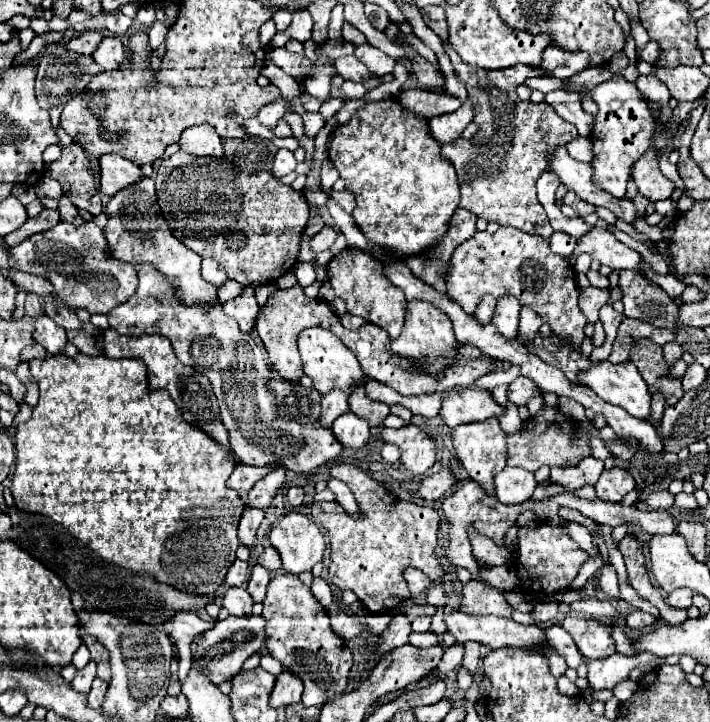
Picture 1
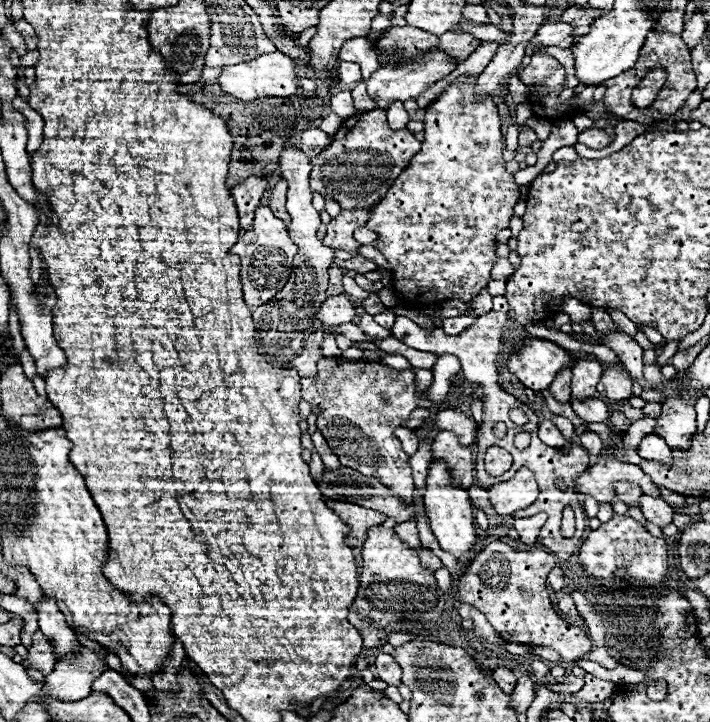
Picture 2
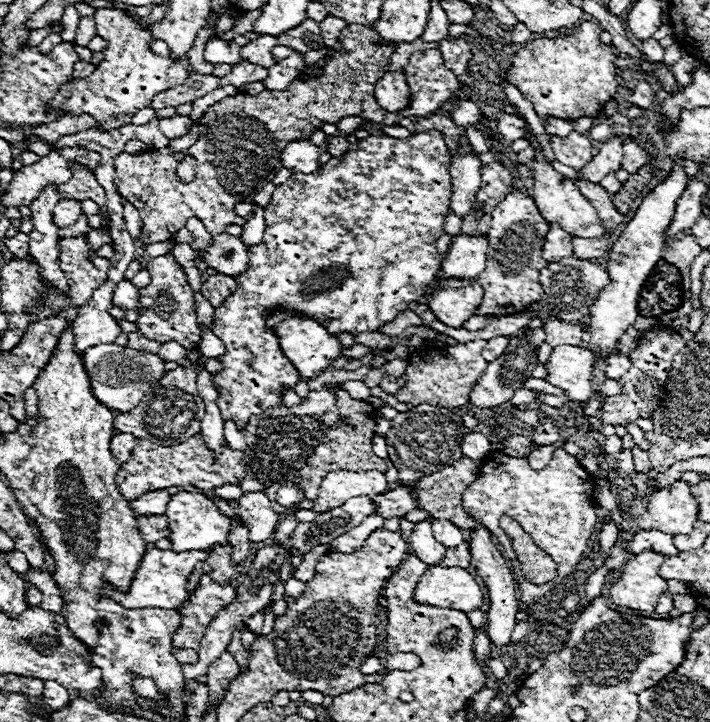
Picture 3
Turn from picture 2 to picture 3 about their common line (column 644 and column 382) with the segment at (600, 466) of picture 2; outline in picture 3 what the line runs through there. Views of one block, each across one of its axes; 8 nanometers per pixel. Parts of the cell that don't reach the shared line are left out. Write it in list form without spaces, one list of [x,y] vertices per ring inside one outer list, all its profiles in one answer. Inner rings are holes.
[[[328,472],[320,484],[318,498],[314,500],[314,512],[328,512],[352,496],[378,496],[388,492],[386,476],[382,472]]]

